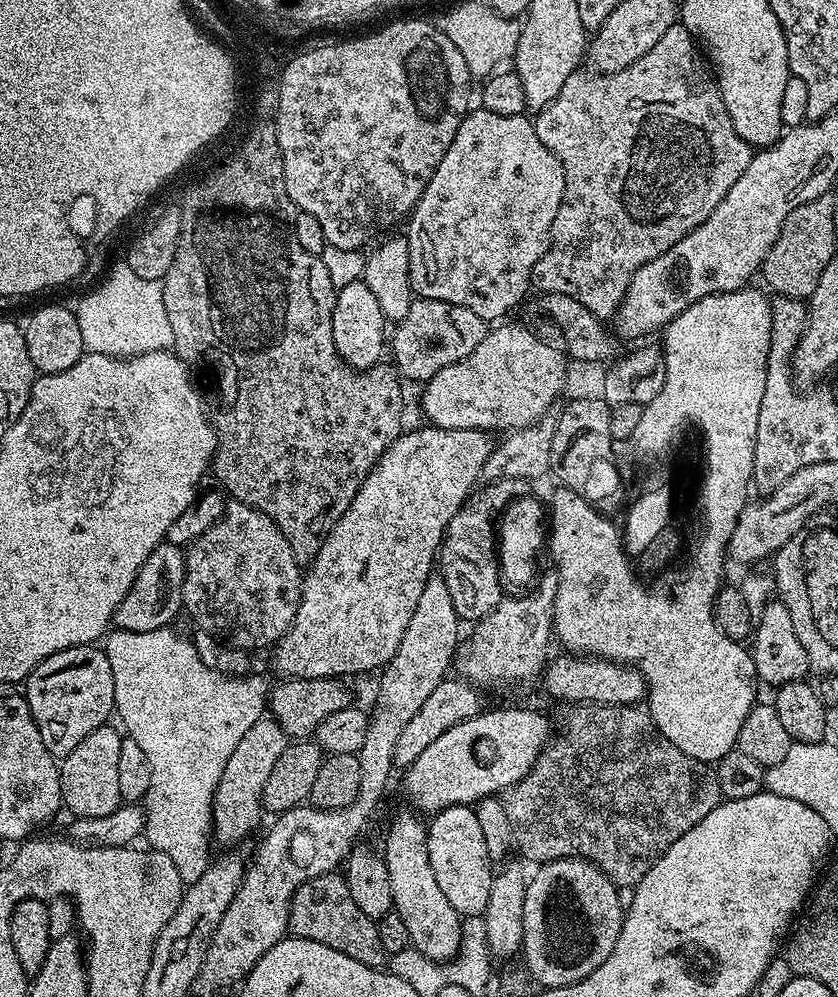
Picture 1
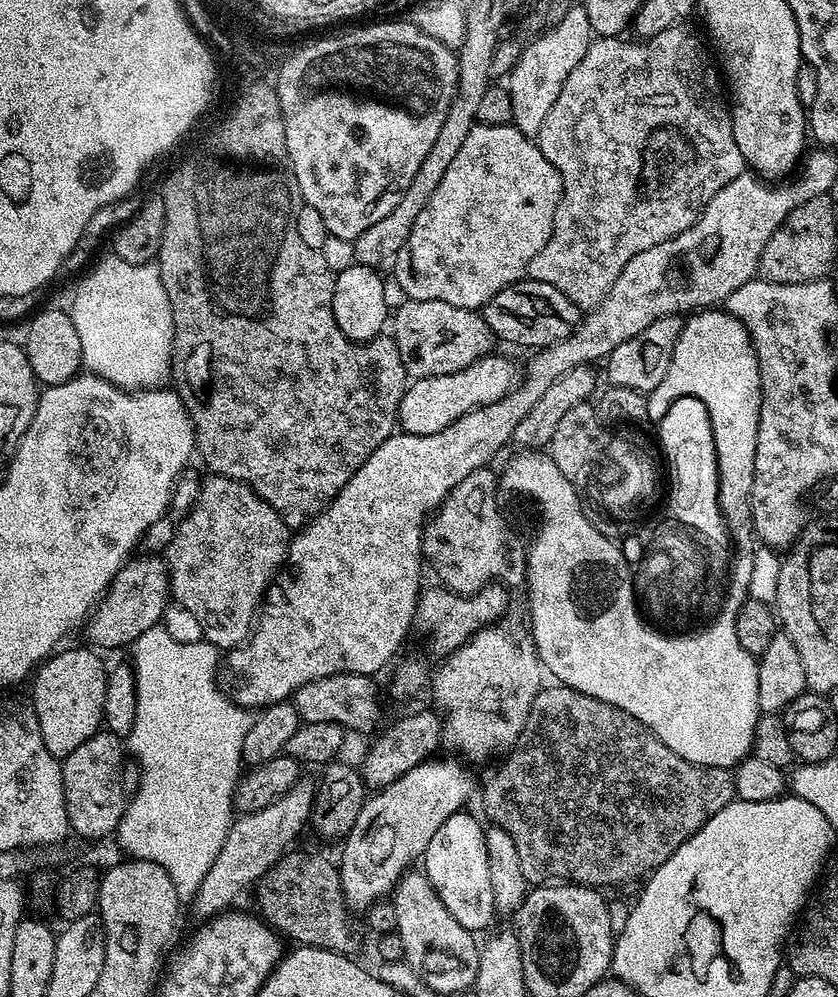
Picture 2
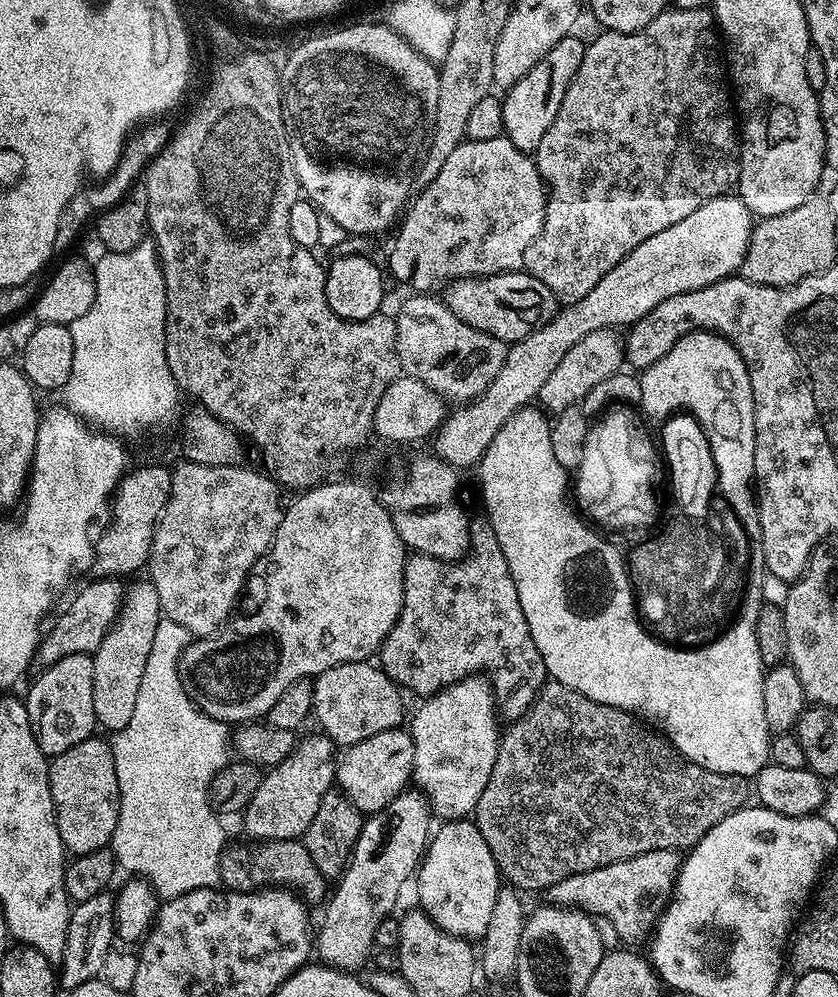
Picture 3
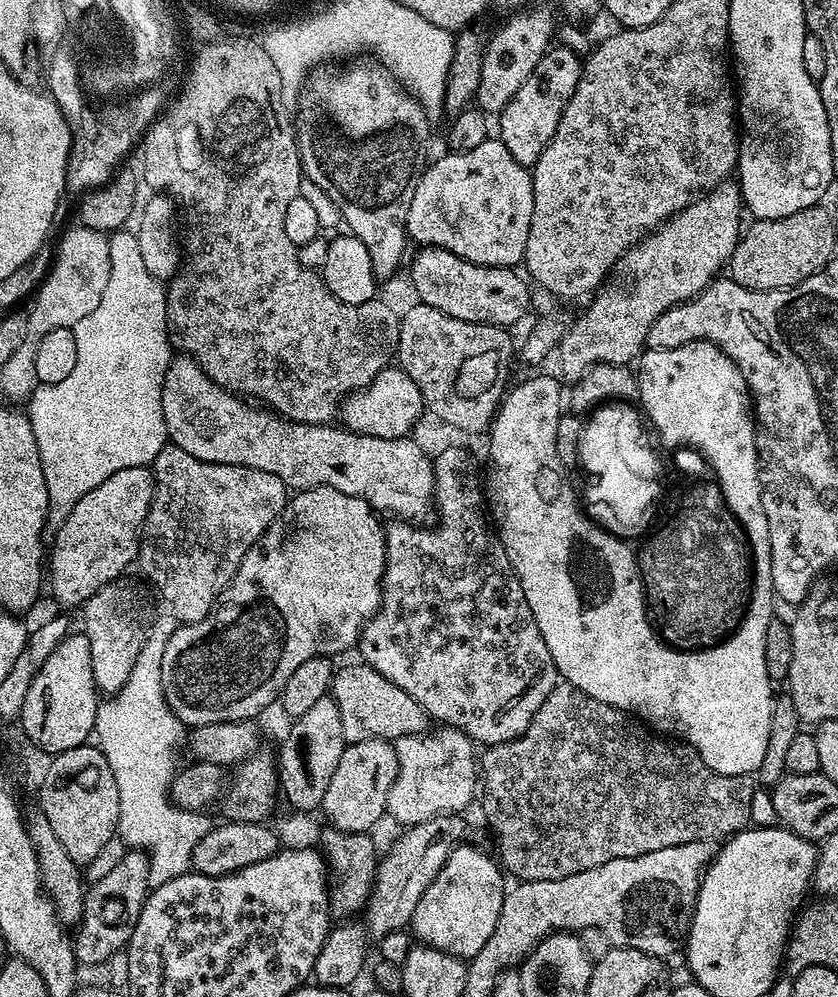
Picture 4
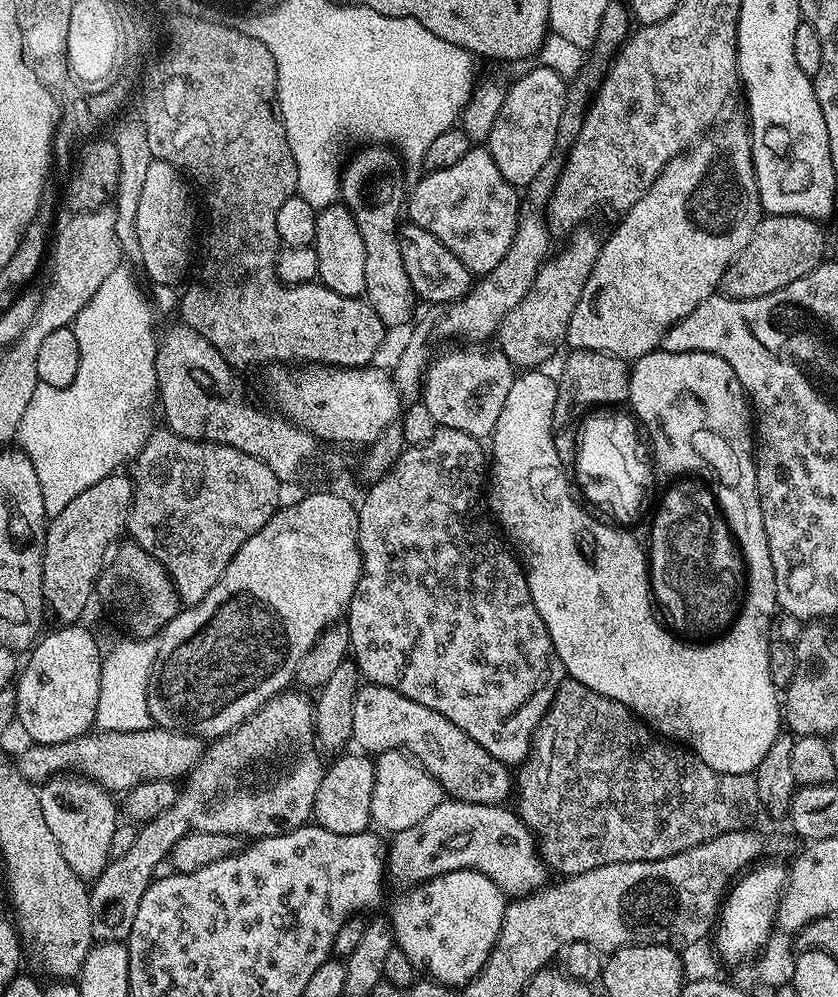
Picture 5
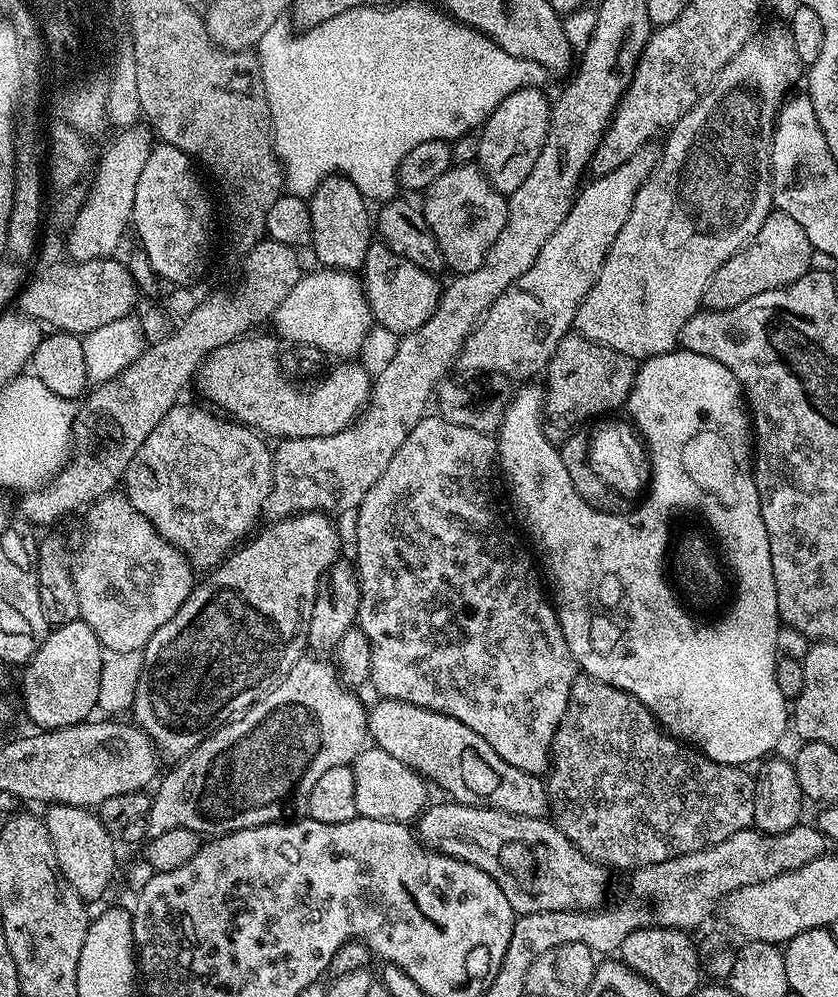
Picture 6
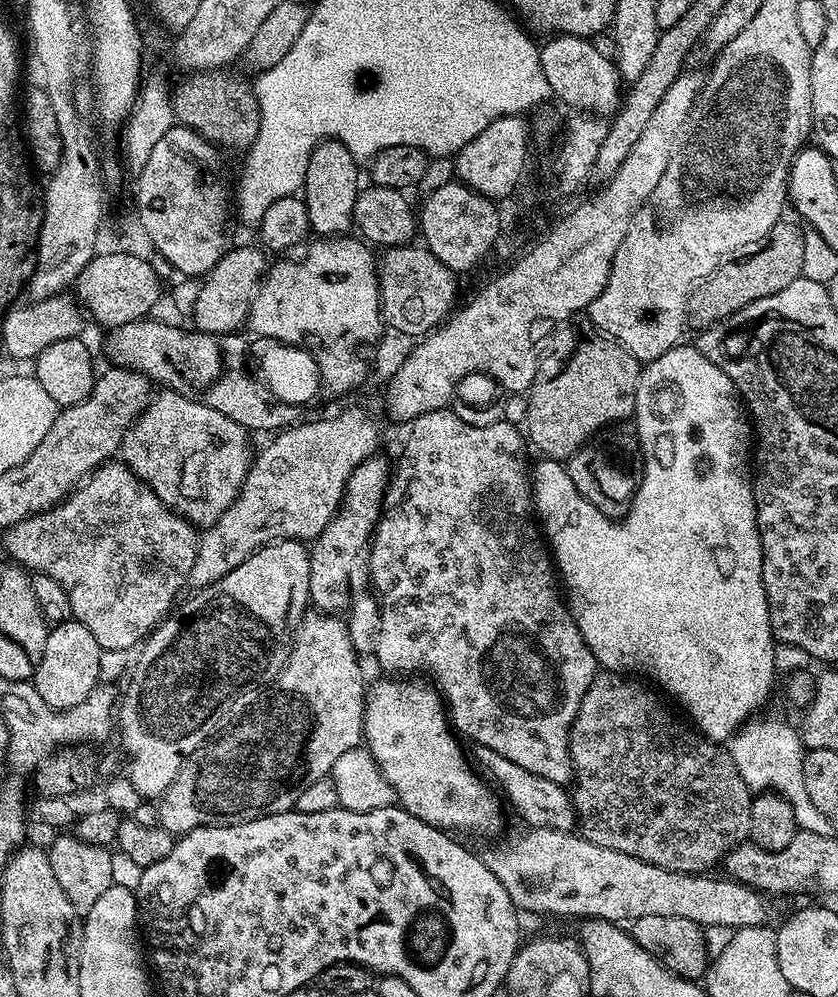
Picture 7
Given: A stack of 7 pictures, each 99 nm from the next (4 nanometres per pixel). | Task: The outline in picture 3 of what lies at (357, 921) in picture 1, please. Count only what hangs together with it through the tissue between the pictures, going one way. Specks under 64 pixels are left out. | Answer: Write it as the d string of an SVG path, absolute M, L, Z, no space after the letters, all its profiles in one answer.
M299 839L244 843L248 844L225 847L220 854L220 878L225 889L234 892L254 892L269 886L279 886L291 889L309 905L319 905L325 899L326 878L320 873L318 866L314 866L314 858L310 858L306 846Z

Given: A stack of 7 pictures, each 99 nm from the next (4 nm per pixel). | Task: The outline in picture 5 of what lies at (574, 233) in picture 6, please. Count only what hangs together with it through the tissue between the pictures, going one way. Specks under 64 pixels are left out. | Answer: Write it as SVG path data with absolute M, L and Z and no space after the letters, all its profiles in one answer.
M592 232L579 236L561 256L553 255L545 259L526 298L522 298L522 302L518 302L518 306L514 306L514 310L510 310L510 314L506 314L500 323L499 351L504 352L517 369L539 369L568 339L570 318L578 306L578 298L582 298L582 290L590 278L590 270L594 270L594 262L602 247L601 237L596 237Z

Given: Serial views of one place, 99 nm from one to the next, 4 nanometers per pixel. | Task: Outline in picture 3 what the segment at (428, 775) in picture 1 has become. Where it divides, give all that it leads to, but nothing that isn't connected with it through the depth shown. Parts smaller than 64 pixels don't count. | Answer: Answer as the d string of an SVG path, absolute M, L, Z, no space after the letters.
M405 790L394 798L382 810L371 813L365 819L362 830L354 842L352 856L348 860L348 867L335 881L336 889L331 889L326 903L323 905L324 917L318 920L318 931L314 936L314 952L319 963L336 968L339 972L359 973L364 963L371 961L374 956L376 943L374 933L378 930L378 922L389 919L393 915L392 907L404 888L408 879L413 879L419 869L421 860L430 843L430 833L433 831L433 813L430 811L427 796L419 790Z

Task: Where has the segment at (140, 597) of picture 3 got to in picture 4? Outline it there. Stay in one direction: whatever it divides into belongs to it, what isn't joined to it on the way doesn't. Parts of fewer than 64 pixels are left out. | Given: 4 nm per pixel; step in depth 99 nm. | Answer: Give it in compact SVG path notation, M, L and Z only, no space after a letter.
M126 580L107 584L87 600L81 614L82 634L90 642L91 669L94 670L96 687L103 695L113 696L129 678L148 633L148 624L145 624L140 610L140 592Z

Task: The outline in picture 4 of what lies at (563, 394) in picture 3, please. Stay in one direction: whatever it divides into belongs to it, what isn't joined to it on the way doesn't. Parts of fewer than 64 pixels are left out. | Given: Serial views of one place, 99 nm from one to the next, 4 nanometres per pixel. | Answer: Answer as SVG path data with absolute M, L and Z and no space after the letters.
M731 179L723 180L717 188L711 188L706 194L697 196L681 212L675 212L656 231L649 232L644 239L639 240L617 261L614 269L615 276L617 275L616 284L609 283L601 287L591 297L592 305L573 324L569 323L565 327L564 337L558 345L561 372L559 375L565 381L568 379L568 382L575 382L582 379L595 364L631 365L645 351L650 326L654 326L654 318L658 318L658 314L662 314L670 306L678 306L694 298L725 271L742 235L740 212L742 213L742 197L739 183Z

